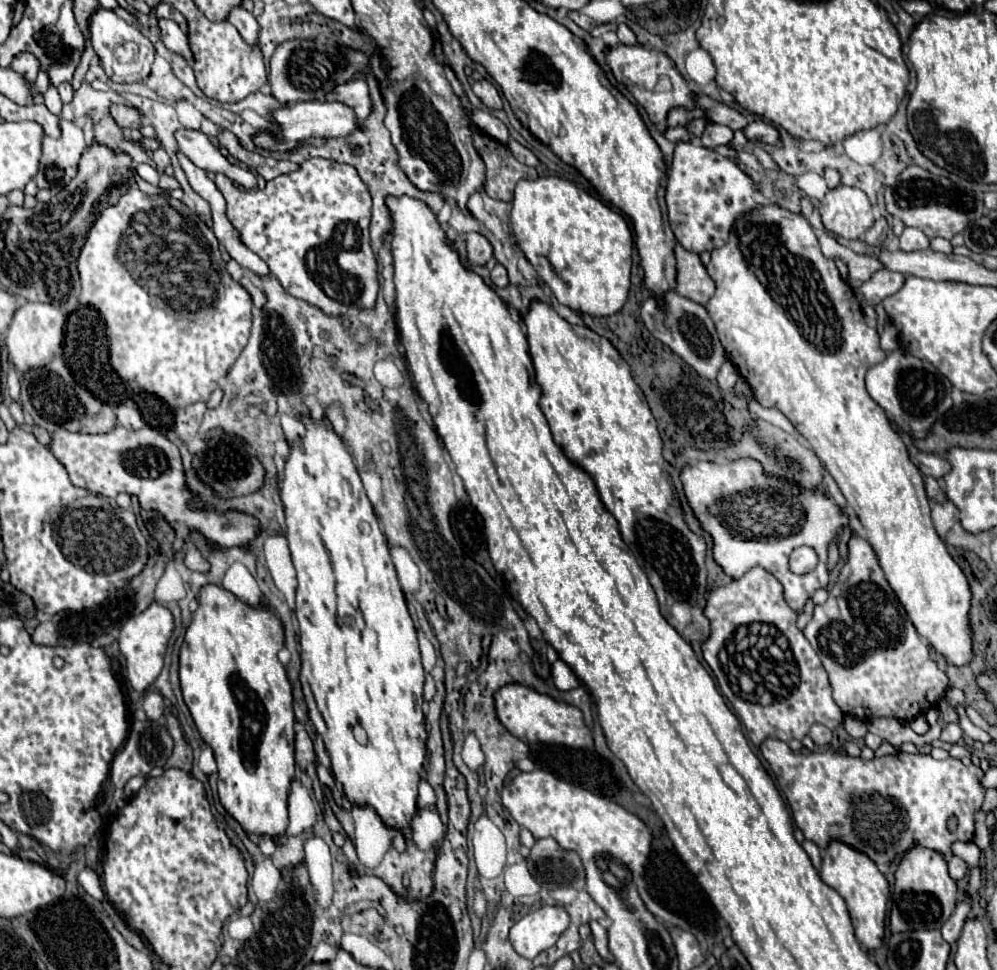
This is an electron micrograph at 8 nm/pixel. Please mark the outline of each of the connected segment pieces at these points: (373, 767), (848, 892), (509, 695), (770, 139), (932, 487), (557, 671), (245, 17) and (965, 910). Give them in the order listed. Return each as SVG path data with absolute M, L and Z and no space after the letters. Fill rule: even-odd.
M302 415L302 423L306 433L302 439L290 443L284 475L280 479L286 539L298 573L294 613L300 625L302 647L300 683L310 719L330 753L334 779L342 783L346 797L352 803L374 807L388 829L400 831L402 827L410 827L418 799L418 773L426 757L426 731L422 727L424 669L420 663L416 625L408 611L390 549L362 487L352 453L342 437L330 427L326 417L318 421L312 419L312 415ZM356 723L368 733L366 745L360 745L354 739L352 727Z
M832 839L832 843L824 849L824 859L822 859L822 869L820 877L826 885L836 889L840 897L846 901L856 937L860 943L868 949L876 949L882 943L884 937L884 919L886 919L886 901L890 893L888 879L880 873L878 865L868 859L868 855L848 847L846 843L840 843L838 839Z
M510 683L508 687L502 687L500 691L496 691L494 705L496 705L496 717L500 719L500 723L524 743L552 743L552 745L558 743L574 749L592 747L590 729L584 723L582 711L574 705L560 703L550 695L538 693L536 689L520 683Z
M750 121L748 127L744 127L744 135L746 135L746 139L750 139L750 141L768 143L768 145L776 145L778 139L780 139L778 131L776 131L772 125L764 123L764 121Z
M926 477L924 479L924 485L926 485L926 493L928 493L928 497L932 497L934 501L938 501L938 503L946 503L946 499L940 495L940 491L938 491L938 483L936 483L936 479L932 479L932 477Z
M560 659L552 663L552 679L554 679L554 685L562 691L568 691L568 689L574 689L574 687L580 685L574 671Z
M234 7L234 9L230 11L230 15L228 15L228 21L240 31L242 39L244 39L248 45L256 45L256 43L258 43L258 31L260 31L260 27L258 27L258 21L254 19L252 13L248 13L248 11L242 9L242 7Z
M970 899L956 905L952 917L942 925L942 937L944 937L944 941L948 941L950 945L954 945L958 941L960 931L962 931L962 925L964 925L968 913L970 913Z

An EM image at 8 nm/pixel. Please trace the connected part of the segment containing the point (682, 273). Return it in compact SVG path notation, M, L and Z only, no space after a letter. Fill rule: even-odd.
M676 245L676 259L678 259L676 293L680 291L682 297L706 305L708 299L712 299L712 295L716 293L716 283L712 283L712 277L708 275L700 255L696 255L694 251L684 251L680 245Z

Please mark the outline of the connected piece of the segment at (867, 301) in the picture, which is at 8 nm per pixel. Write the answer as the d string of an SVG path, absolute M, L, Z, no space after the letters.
M880 269L872 275L870 281L862 283L856 289L856 299L862 307L874 307L876 303L884 301L886 297L894 295L904 285L904 275L888 269Z

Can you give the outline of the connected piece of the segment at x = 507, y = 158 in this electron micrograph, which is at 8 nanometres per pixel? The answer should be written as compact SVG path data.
M474 125L472 133L474 133L474 147L486 165L484 191L488 193L488 197L498 201L510 201L514 195L514 187L520 179L538 177L536 169L516 161L516 157L504 143L480 133Z

